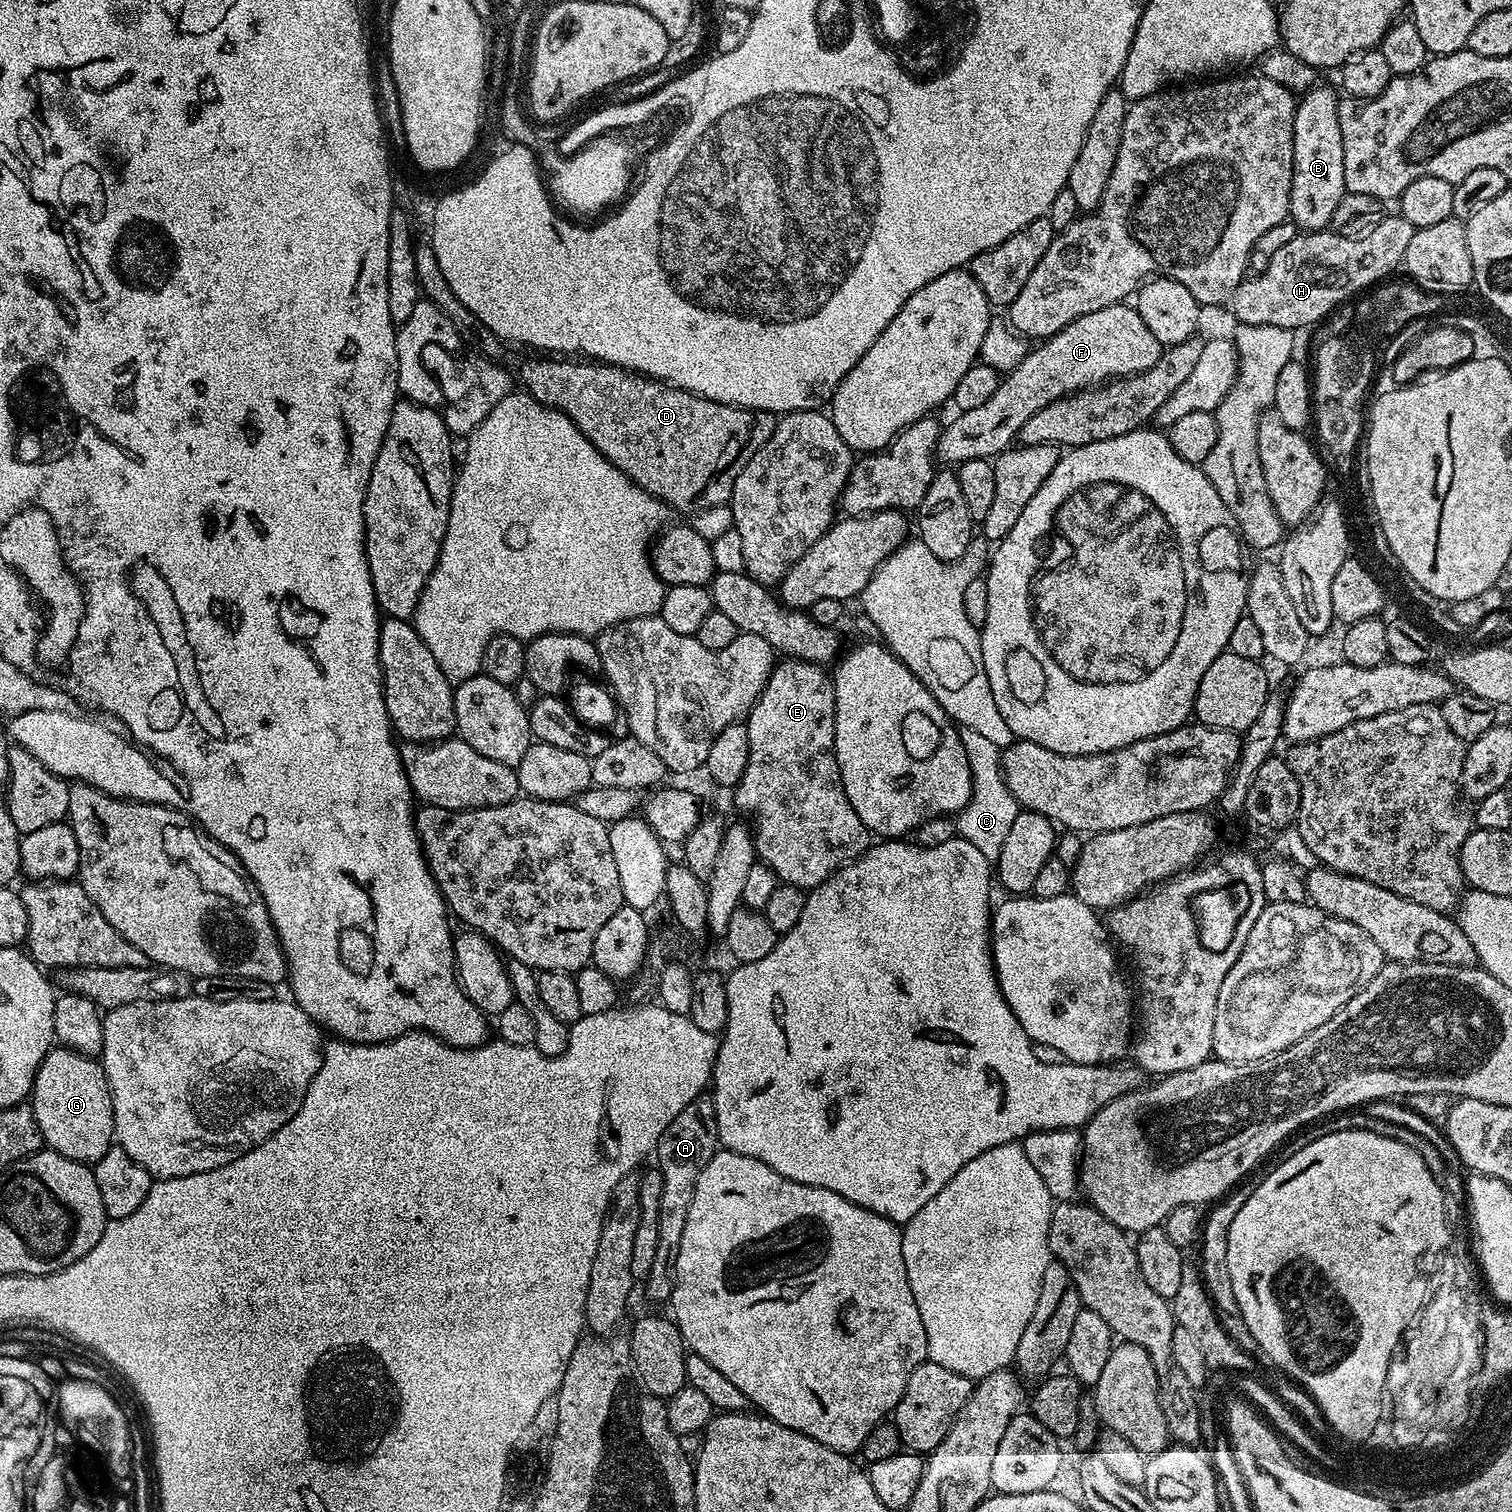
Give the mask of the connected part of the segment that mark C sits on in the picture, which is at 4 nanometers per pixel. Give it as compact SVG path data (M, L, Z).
M969 727L957 729L959 741L967 754L967 762L971 770L971 800L963 810L957 813L957 835L981 851L989 862L995 862L1002 852L1002 845L1010 834L1010 828L1020 811L1019 804L1005 784L1003 769L1000 767L1002 750L994 742L975 733Z

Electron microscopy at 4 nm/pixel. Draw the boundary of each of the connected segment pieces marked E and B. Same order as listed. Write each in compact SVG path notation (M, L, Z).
M784 658L773 667L764 693L746 717L750 738L750 758L746 774L736 783L736 804L748 812L756 812L754 835L756 855L781 884L811 890L826 882L845 864L860 859L870 846L868 828L854 814L854 806L846 798L834 750L834 718L836 717L836 685L823 667L808 660Z
M1317 86L1299 97L1294 114L1294 166L1288 215L1297 229L1318 232L1327 229L1334 210L1346 191L1342 158L1342 126L1338 126L1338 92Z

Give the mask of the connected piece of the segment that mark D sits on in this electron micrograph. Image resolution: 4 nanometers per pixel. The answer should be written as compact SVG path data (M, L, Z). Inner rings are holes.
M572 358L536 359L540 360L524 360L517 368L514 368L519 383L520 380L524 383L521 384L523 391L527 392L529 396L533 396L538 402L547 404L549 408L563 410L567 416L572 419L574 426L578 426L578 430L582 430L582 434L586 434L586 438L590 438L592 445L595 446L611 464L618 466L618 470L625 472L635 484L642 486L651 496L656 496L659 500L663 500L669 509L675 511L677 508L680 512L695 514L704 512L707 508L718 508L727 505L732 498L734 478L738 478L738 474L742 474L742 466L746 466L746 462L750 462L750 458L754 458L754 454L758 454L760 447L770 438L770 434L774 434L774 430L776 429L777 417L771 412L763 412L757 408L735 408L733 404L714 402L705 396L699 396L698 394L687 392L681 388L661 384L659 380L649 380L646 376L629 372L627 368L616 368L613 364L577 362Z

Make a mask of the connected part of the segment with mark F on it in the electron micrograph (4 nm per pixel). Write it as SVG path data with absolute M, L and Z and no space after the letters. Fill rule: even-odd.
M1128 302L1082 314L1082 318L1037 344L1040 345L1029 350L1022 362L999 381L994 394L982 406L954 415L949 424L941 427L934 453L937 461L959 466L974 458L992 460L1019 437L1022 426L1042 406L1050 406L1050 402L1071 392L1083 392L1109 380L1150 370L1162 351L1150 326L1142 322L1139 312Z

